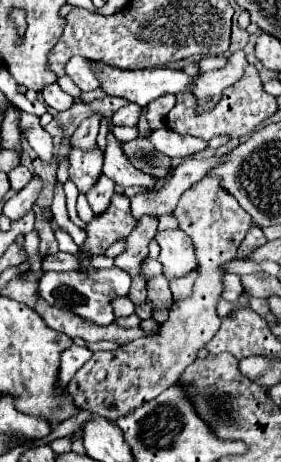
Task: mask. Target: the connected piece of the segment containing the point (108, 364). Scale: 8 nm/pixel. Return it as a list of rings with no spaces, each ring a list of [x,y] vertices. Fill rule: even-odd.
[[[205,176],[183,192],[173,214],[179,220],[179,228],[191,236],[195,244],[199,280],[195,282],[193,296],[173,304],[167,322],[161,324],[155,336],[133,340],[113,352],[93,352],[91,360],[79,368],[67,386],[77,408],[91,410],[109,420],[119,420],[119,416],[133,412],[143,402],[153,400],[173,386],[183,370],[197,358],[197,350],[203,348],[221,326],[215,312],[223,280],[219,266],[235,258],[235,252],[251,226],[251,216],[239,208],[239,202],[219,184],[217,176]]]

